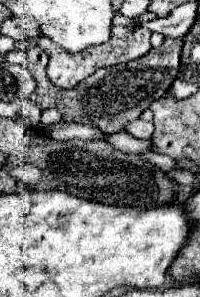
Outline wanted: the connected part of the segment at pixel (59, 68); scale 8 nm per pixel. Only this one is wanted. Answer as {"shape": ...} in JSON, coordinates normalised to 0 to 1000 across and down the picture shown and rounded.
{"shape":[[[565,88],[560,121],[530,148],[500,148],[500,155],[460,155],[460,162],[430,162],[410,175],[330,175],[320,162],[300,162],[290,148],[270,148],[260,135],[220,128],[220,121],[190,121],[190,128],[160,128],[150,135],[150,162],[210,162],[250,209],[240,209],[240,263],[300,290],[300,296],[370,296],[390,276],[410,276],[420,263],[440,263],[480,229],[510,229],[510,222],[570,222],[570,215],[620,215],[620,209],[650,209],[650,202],[680,202],[680,195],[710,195],[720,182],[750,175],[750,121],[760,108],[740,108],[740,94],[720,88]]]}

